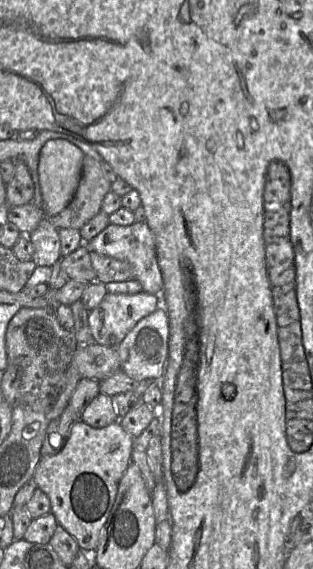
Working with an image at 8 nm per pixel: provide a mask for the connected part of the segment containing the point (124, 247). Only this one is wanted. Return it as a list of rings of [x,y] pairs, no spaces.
[[[134,222],[128,226],[109,224],[98,235],[86,244],[89,251],[115,258],[129,263],[132,267],[134,278],[142,286],[142,291],[160,295],[162,304],[163,277],[158,264],[154,235],[147,222]]]

